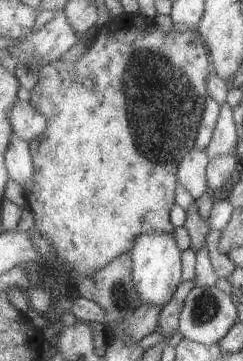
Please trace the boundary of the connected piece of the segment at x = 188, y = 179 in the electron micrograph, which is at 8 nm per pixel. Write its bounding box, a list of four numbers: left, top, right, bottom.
[176,148,208,200]

